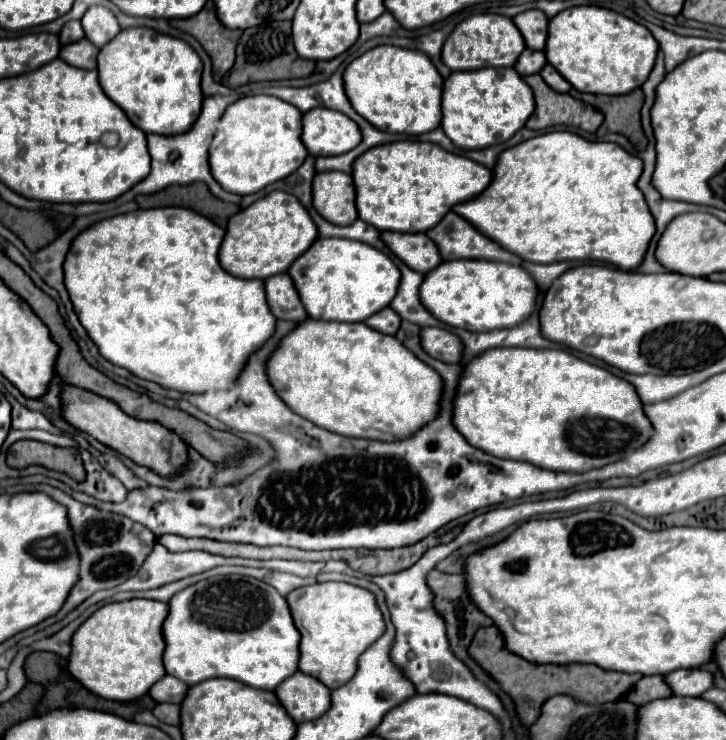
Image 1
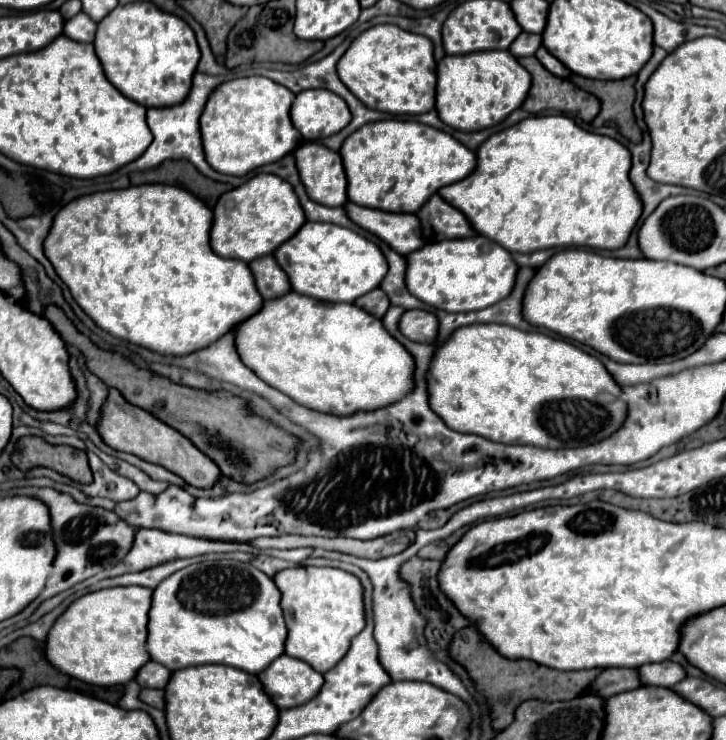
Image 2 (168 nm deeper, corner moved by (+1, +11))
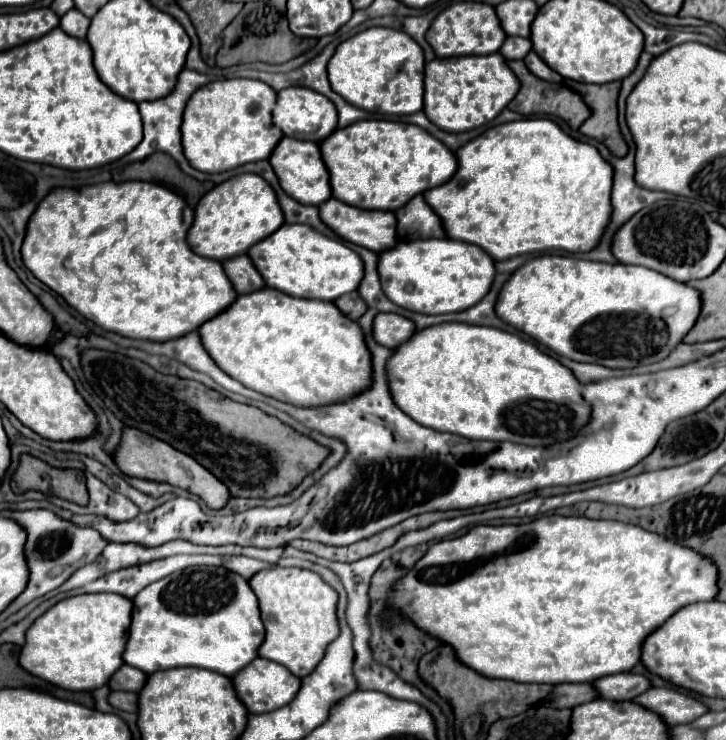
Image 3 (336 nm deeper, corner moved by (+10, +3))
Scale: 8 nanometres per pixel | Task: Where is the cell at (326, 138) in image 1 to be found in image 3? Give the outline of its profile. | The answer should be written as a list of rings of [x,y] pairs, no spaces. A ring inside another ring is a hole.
[[[288,87],[278,93],[278,101],[274,107],[274,125],[280,127],[284,135],[320,143],[322,139],[326,139],[330,133],[336,131],[336,123],[338,123],[336,107],[324,95],[306,87]]]

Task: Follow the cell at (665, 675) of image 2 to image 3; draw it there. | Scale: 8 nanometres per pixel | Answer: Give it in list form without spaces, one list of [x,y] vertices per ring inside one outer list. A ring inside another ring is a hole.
[[[616,673],[616,675],[598,679],[594,685],[602,699],[630,701],[630,699],[646,693],[650,687],[650,681],[648,681],[648,677],[636,675],[636,673]]]

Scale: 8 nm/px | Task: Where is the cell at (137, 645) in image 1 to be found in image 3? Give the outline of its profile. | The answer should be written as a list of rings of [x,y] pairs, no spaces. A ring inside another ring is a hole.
[[[114,593],[62,599],[28,629],[20,665],[28,673],[68,691],[94,691],[108,685],[116,667],[124,663],[122,655],[132,623],[132,607],[128,597]]]

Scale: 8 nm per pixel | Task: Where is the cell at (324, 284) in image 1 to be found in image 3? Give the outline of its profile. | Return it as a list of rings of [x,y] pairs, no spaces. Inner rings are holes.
[[[284,223],[276,233],[256,243],[248,251],[248,257],[254,261],[268,287],[302,299],[336,301],[336,297],[356,291],[356,285],[364,279],[364,261],[360,261],[360,255],[310,225]]]

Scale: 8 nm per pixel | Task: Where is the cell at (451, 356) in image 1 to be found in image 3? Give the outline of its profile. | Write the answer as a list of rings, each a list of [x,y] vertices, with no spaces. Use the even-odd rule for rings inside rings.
[[[378,313],[374,319],[374,339],[388,347],[396,349],[416,333],[416,325],[410,319],[396,313]]]

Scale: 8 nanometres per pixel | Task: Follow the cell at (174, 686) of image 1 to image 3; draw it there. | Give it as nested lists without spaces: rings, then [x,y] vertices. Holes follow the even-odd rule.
[[[122,665],[110,679],[110,689],[114,691],[142,691],[142,687],[146,685],[146,673],[136,669],[136,667],[130,667],[130,665]]]

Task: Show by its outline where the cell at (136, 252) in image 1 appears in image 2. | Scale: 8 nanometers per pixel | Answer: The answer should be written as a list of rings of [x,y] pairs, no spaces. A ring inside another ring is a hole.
[[[137,185],[137,187],[127,187],[127,189],[115,189],[115,191],[99,191],[91,195],[77,197],[69,201],[53,219],[53,225],[49,229],[49,235],[43,241],[43,253],[55,267],[55,273],[61,277],[61,281],[69,287],[73,299],[79,303],[79,307],[107,333],[131,341],[135,345],[153,349],[163,355],[181,355],[181,353],[191,353],[191,349],[201,349],[201,345],[209,345],[209,341],[217,341],[221,333],[231,331],[239,321],[245,321],[253,313],[261,309],[263,299],[257,293],[255,279],[251,271],[247,269],[247,263],[237,261],[237,259],[223,259],[213,253],[209,247],[209,229],[213,221],[213,211],[197,199],[191,191],[175,187],[175,185]]]

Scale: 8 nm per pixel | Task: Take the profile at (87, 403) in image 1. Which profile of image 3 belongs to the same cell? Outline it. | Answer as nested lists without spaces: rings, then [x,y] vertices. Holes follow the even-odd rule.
[[[124,427],[120,443],[118,443],[116,451],[112,453],[112,457],[114,457],[114,463],[118,465],[118,469],[124,475],[132,475],[132,477],[140,477],[140,479],[152,479],[152,481],[162,481],[162,483],[170,483],[174,487],[186,489],[186,491],[198,495],[210,509],[224,507],[228,497],[230,497],[228,487],[224,483],[216,481],[216,477],[212,473],[208,473],[202,465],[198,465],[192,457],[188,457],[186,453],[176,451],[168,443],[164,443],[164,441],[160,441],[160,439],[148,435],[148,433],[140,433],[140,429]]]

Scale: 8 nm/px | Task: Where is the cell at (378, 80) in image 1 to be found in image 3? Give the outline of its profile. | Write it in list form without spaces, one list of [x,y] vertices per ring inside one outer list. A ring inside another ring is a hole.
[[[370,27],[338,45],[328,63],[332,89],[358,109],[376,115],[412,115],[422,111],[424,53],[406,33],[388,27]]]

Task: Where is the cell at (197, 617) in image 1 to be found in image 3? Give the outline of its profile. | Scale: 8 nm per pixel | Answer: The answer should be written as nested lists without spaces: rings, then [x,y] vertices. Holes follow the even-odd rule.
[[[188,567],[150,583],[134,597],[124,661],[148,675],[172,667],[200,667],[234,677],[258,657],[264,637],[258,597],[244,577],[224,567]]]

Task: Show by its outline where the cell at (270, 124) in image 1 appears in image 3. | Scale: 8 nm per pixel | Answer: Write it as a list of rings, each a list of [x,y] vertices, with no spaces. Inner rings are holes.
[[[222,79],[198,89],[184,111],[182,147],[188,163],[202,173],[224,173],[272,155],[284,133],[272,123],[276,91],[254,79]]]

